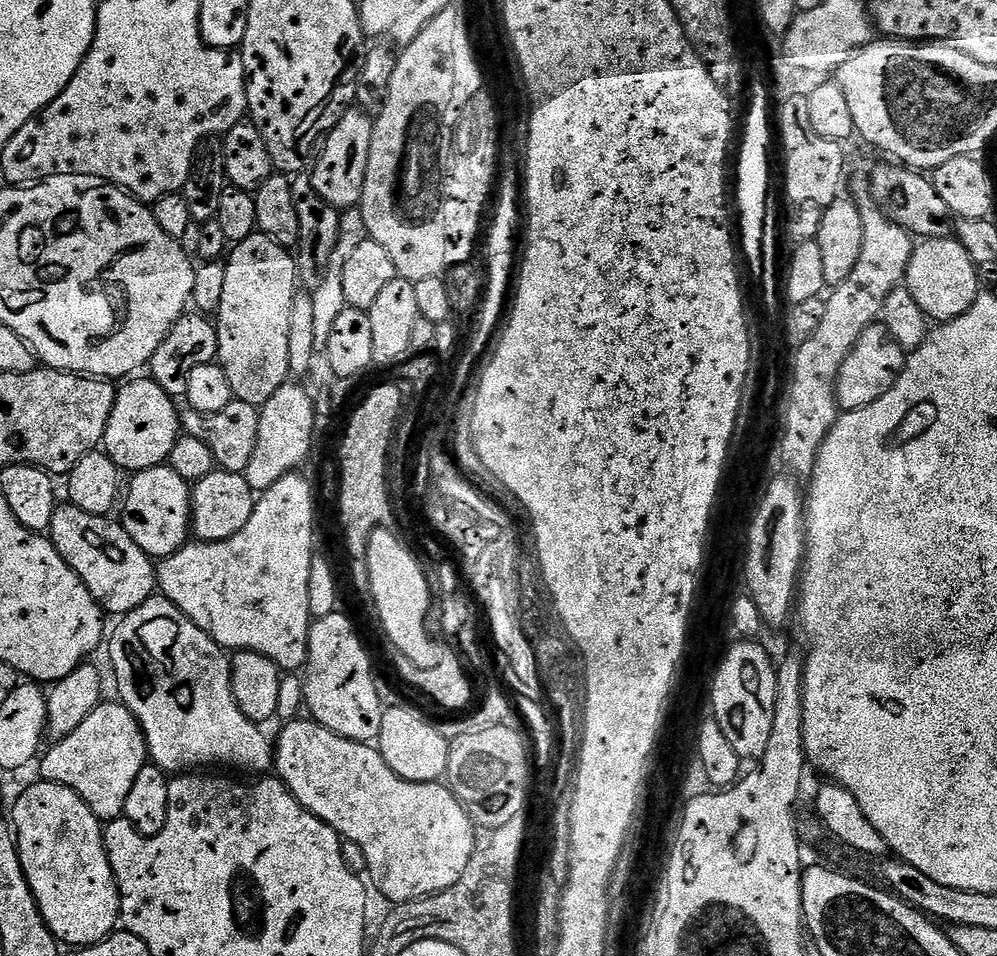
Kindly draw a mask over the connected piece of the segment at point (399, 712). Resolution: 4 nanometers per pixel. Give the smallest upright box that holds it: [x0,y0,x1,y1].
[378,707,448,784]

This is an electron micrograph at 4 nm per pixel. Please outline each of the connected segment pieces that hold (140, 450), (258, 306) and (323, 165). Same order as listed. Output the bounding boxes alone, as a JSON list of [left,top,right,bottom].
[[102,379,182,474],[215,234,298,405],[311,110,373,210]]

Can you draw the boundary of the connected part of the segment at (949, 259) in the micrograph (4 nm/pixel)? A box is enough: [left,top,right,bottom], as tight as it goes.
[906,239,981,322]

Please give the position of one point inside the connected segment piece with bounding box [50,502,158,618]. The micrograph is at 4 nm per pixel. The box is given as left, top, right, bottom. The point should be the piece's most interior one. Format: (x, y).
(84, 540)

